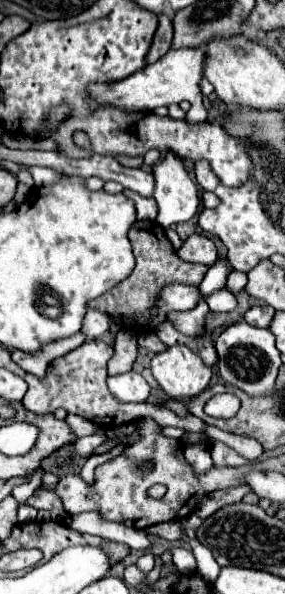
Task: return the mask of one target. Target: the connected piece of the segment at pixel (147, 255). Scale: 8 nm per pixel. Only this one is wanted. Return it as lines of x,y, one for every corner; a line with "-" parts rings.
136,221
130,227
130,243
132,243
132,251
136,257
136,267
130,273
130,277
126,277
122,283
118,283
114,289
110,289
108,293
100,295
98,299
94,299
92,303
88,303
88,307
92,309
100,309
108,315
118,317
124,325
128,325
132,321
132,315
138,311
144,311
146,307
150,309
154,305
156,293
168,285
168,283
186,283
186,285
200,285
204,275
206,275
206,265
196,265
196,263
186,263
182,261
176,251
172,249
164,229
156,223
156,221

